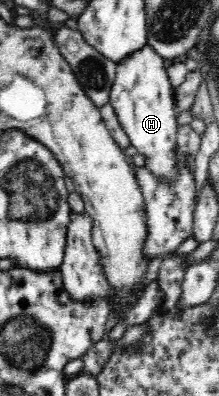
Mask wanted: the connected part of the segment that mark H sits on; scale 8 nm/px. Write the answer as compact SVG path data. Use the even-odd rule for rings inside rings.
M147 42L141 49L127 54L116 63L116 76L111 87L109 103L114 107L115 113L123 129L129 134L129 140L143 157L145 166L153 170L159 178L170 176L172 167L179 156L174 154L176 142L178 113L174 108L174 87L171 85L169 74L167 73L168 61Z

